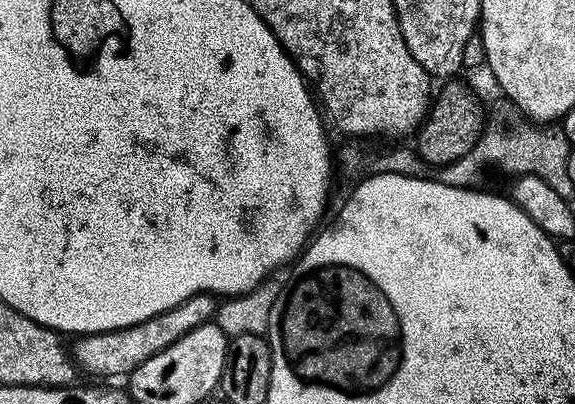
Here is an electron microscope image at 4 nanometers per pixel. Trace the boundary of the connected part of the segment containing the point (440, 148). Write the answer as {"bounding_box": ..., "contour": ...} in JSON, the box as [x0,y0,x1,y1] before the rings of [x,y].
{"bounding_box":[415,79,487,167],"contour":[[[449,79],[442,84],[445,86],[442,87],[441,94],[438,97],[436,94],[421,128],[415,134],[417,155],[434,167],[450,165],[455,163],[455,159],[463,159],[463,155],[467,155],[471,147],[475,147],[487,128],[480,99],[459,80]]]}

